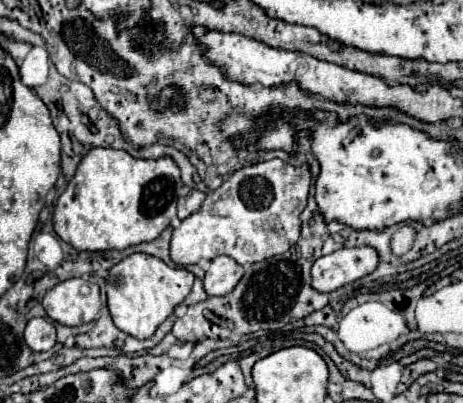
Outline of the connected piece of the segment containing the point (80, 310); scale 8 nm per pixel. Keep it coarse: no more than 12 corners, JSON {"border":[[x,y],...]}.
{"border":[[90,277],[54,285],[42,305],[62,325],[82,325],[100,311]]}

